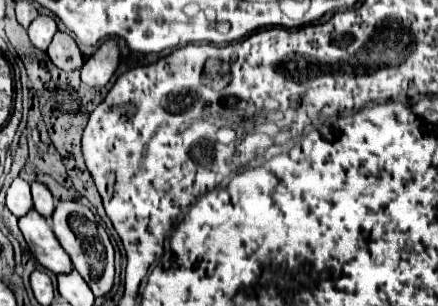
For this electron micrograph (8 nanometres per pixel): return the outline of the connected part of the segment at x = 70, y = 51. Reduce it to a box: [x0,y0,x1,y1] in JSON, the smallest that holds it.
[46,31,84,71]

